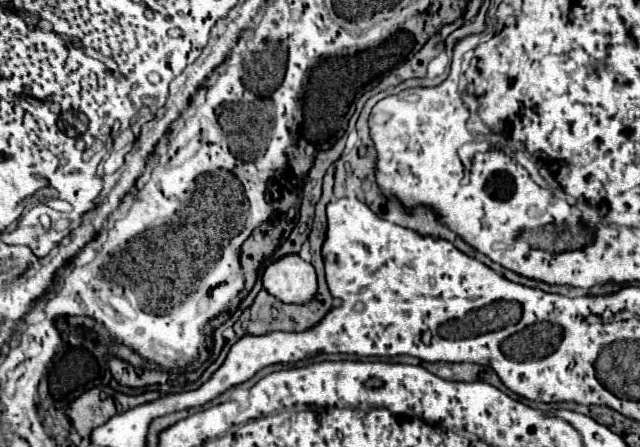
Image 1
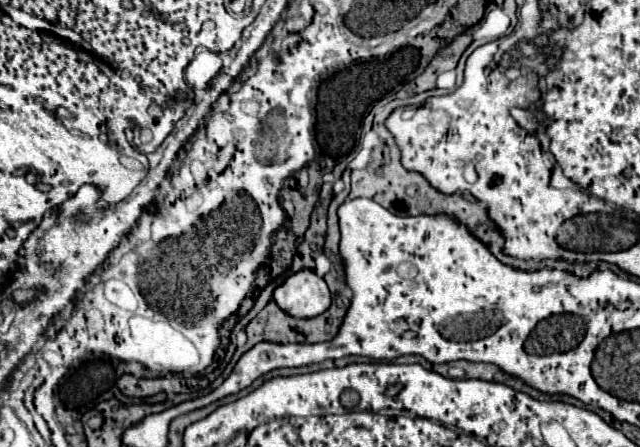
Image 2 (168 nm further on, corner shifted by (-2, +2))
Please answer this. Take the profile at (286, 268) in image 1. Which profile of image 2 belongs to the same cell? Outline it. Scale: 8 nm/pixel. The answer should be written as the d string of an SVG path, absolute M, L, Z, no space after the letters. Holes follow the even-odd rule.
M309 269L291 275L275 289L273 299L281 311L295 319L311 319L331 307L331 293L325 279Z

